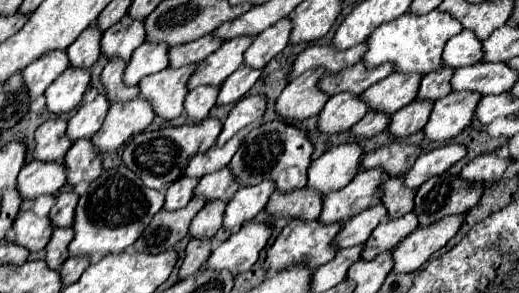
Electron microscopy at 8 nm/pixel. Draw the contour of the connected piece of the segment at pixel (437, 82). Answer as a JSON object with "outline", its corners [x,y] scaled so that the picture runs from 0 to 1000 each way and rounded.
{"outline":[[[852,218],[844,239],[821,253],[813,266],[809,307],[805,307],[805,334],[821,334],[821,341],[848,341],[855,334],[863,314],[871,314],[867,300],[867,266],[871,266],[871,232],[859,232],[859,218]]]}

